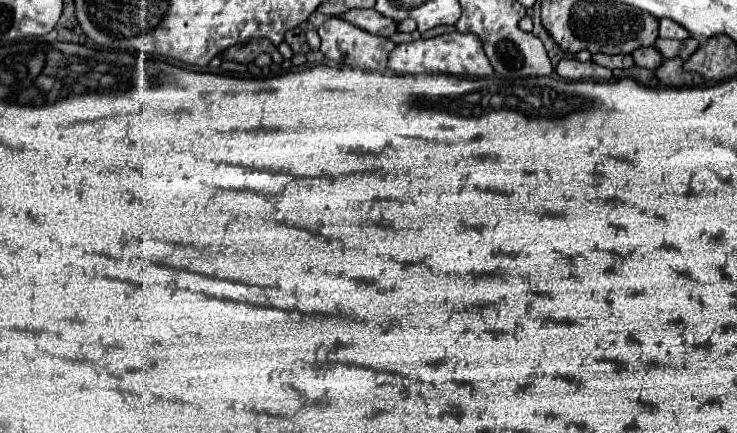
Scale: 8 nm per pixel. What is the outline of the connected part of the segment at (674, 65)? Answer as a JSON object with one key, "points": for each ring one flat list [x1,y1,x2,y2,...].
{"points":[[667,59,663,65,655,71,657,79,665,87,681,87,683,85,683,61,681,59]]}

